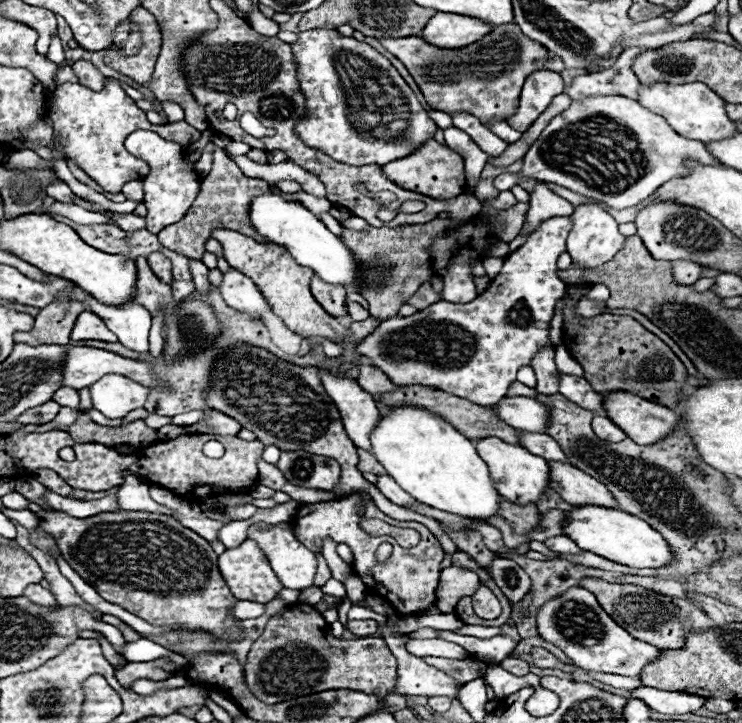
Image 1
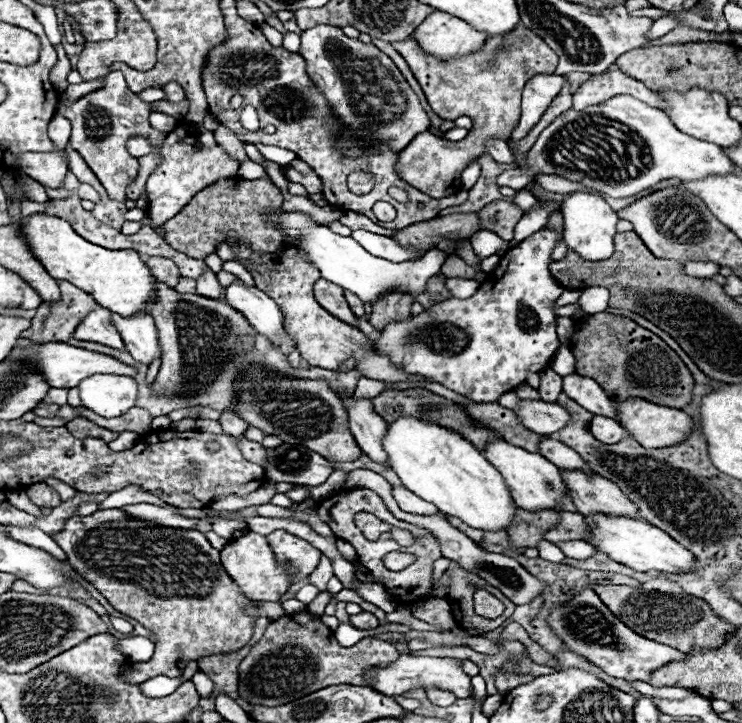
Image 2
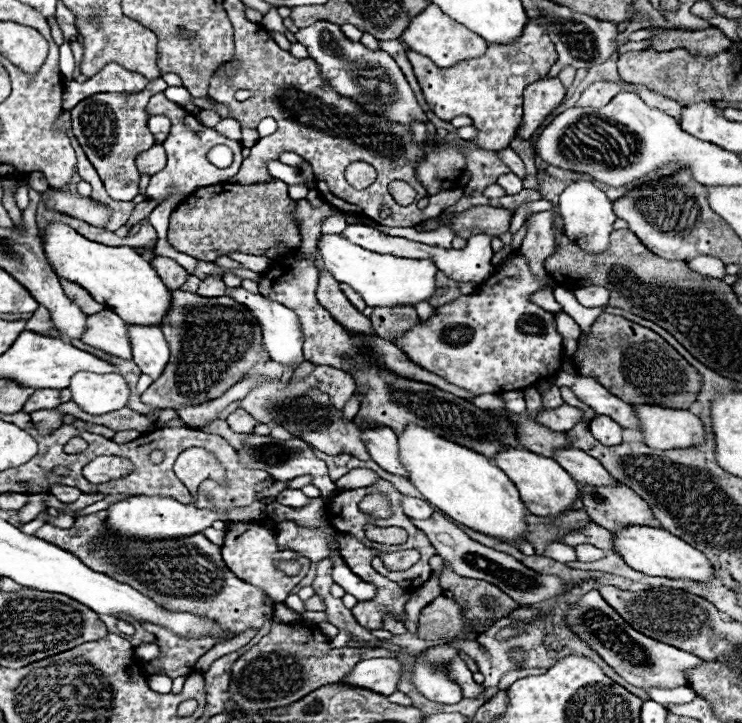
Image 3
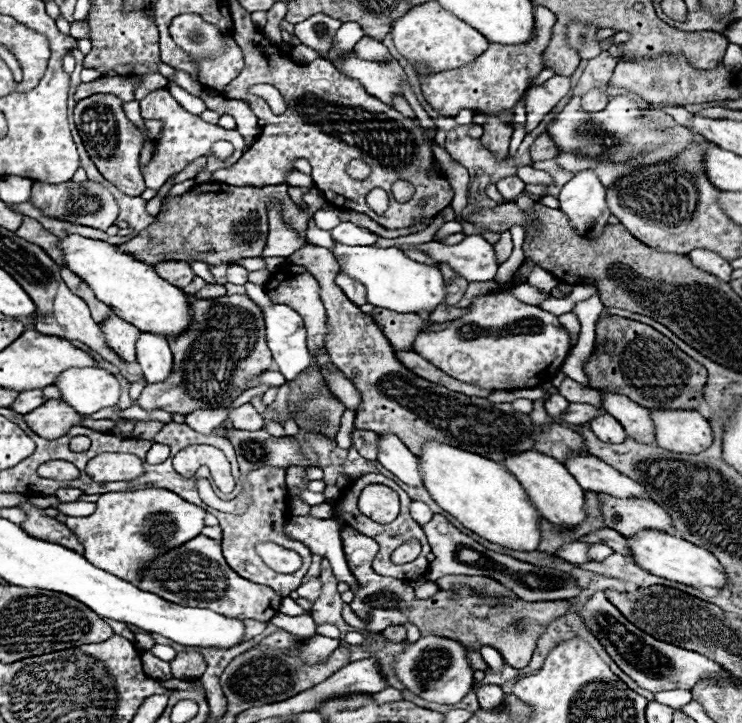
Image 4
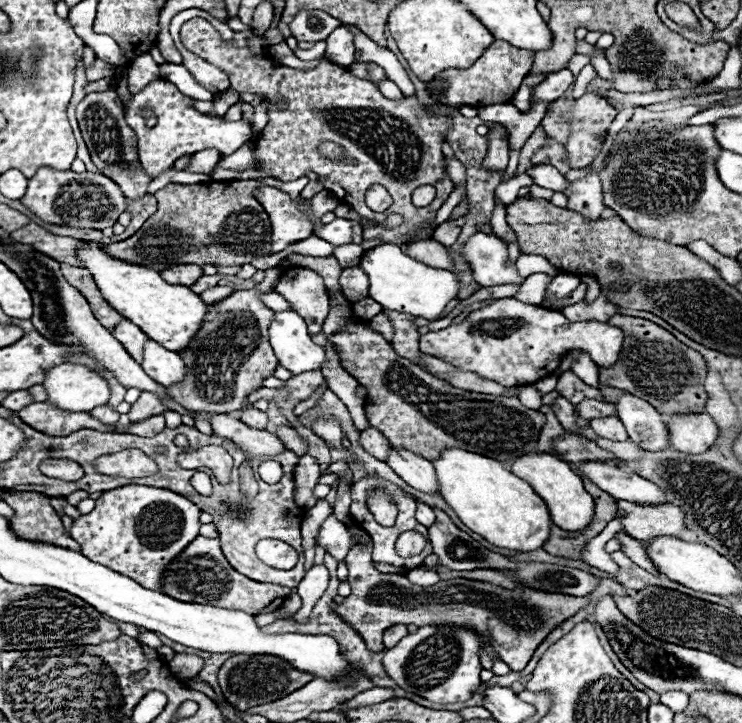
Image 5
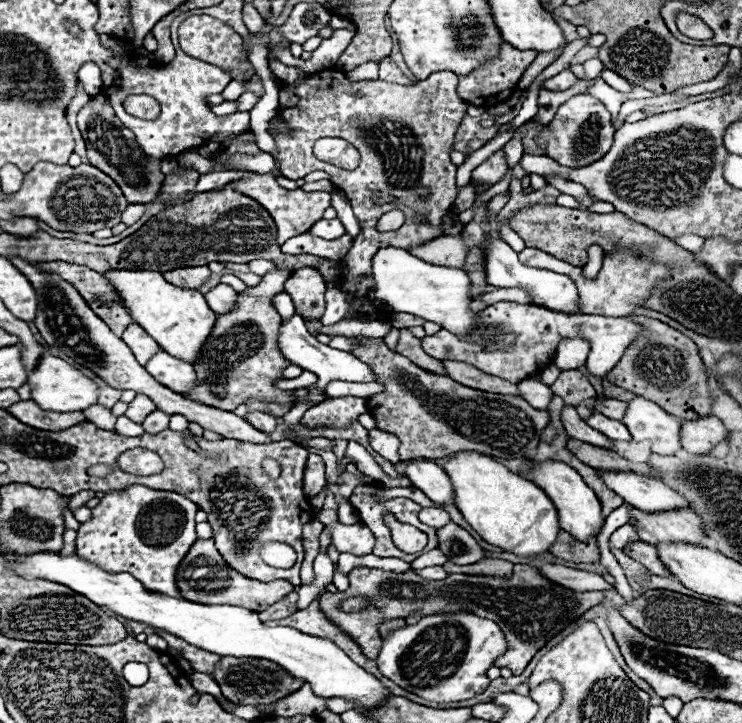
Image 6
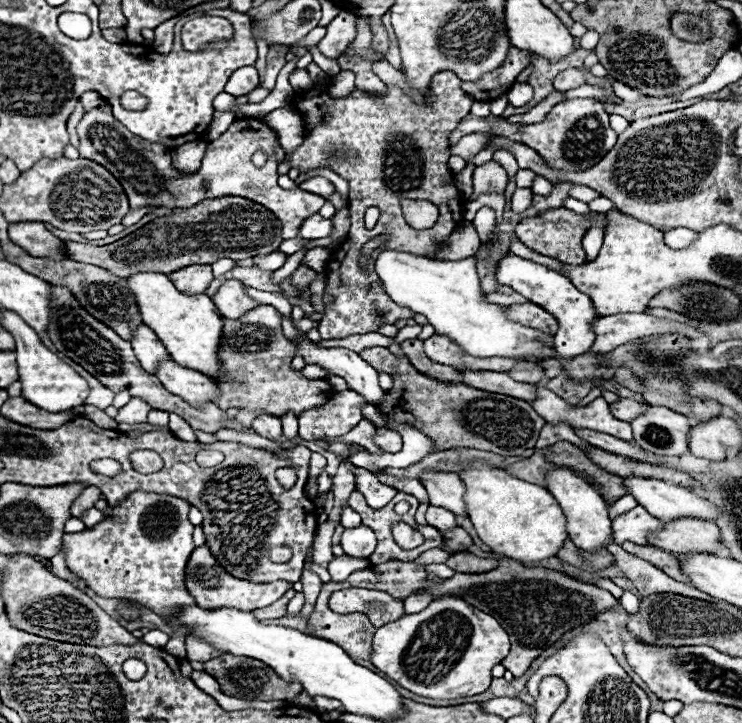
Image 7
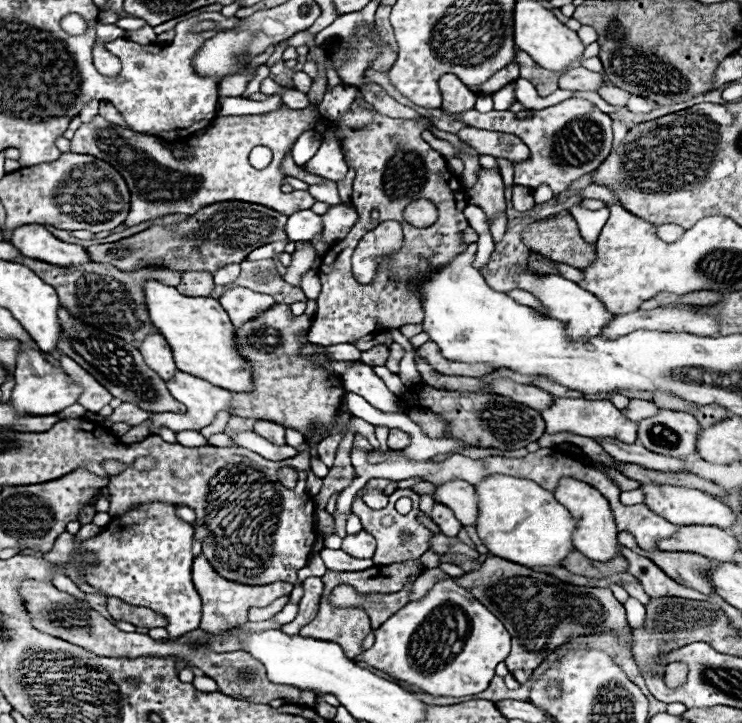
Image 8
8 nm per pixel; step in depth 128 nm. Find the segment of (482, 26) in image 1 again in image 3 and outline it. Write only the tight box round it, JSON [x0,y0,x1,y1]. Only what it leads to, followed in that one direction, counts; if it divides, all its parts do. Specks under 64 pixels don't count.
[400,4,488,68]

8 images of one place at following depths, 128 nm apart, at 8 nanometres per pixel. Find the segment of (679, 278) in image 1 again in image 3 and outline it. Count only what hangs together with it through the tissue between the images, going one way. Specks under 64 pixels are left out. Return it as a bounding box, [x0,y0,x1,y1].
[688,256,726,278]

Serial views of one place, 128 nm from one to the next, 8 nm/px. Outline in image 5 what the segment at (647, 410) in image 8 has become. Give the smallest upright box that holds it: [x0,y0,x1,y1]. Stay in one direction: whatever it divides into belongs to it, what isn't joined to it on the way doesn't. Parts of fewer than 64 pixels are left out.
[576,400,614,420]

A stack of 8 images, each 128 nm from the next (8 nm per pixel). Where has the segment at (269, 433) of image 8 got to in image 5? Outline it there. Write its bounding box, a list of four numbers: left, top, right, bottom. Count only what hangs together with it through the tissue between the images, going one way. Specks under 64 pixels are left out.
[228,404,268,430]

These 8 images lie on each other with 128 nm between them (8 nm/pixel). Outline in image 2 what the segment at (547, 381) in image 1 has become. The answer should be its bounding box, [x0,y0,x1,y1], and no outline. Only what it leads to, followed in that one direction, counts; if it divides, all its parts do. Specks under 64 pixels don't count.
[540,366,562,402]

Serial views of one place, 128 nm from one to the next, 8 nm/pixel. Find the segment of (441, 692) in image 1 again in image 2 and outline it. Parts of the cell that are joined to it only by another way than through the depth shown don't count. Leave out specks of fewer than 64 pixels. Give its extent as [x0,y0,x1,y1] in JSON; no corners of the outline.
[366,654,468,698]

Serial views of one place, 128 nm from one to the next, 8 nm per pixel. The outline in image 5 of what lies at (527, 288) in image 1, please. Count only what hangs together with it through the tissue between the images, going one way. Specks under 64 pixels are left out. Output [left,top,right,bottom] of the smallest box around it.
[420,300,624,388]

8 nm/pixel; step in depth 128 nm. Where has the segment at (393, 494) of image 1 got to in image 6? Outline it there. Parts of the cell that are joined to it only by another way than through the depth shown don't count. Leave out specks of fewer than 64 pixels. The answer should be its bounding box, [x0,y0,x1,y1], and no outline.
[418,508,450,528]

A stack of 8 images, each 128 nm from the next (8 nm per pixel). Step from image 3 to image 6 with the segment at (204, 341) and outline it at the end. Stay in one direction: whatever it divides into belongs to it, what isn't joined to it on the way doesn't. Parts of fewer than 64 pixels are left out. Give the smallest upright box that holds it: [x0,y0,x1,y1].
[126,270,308,424]

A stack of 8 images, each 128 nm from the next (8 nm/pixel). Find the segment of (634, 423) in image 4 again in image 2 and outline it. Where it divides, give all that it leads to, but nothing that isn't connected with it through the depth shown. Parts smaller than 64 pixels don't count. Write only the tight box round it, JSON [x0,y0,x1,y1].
[564,374,618,420]

